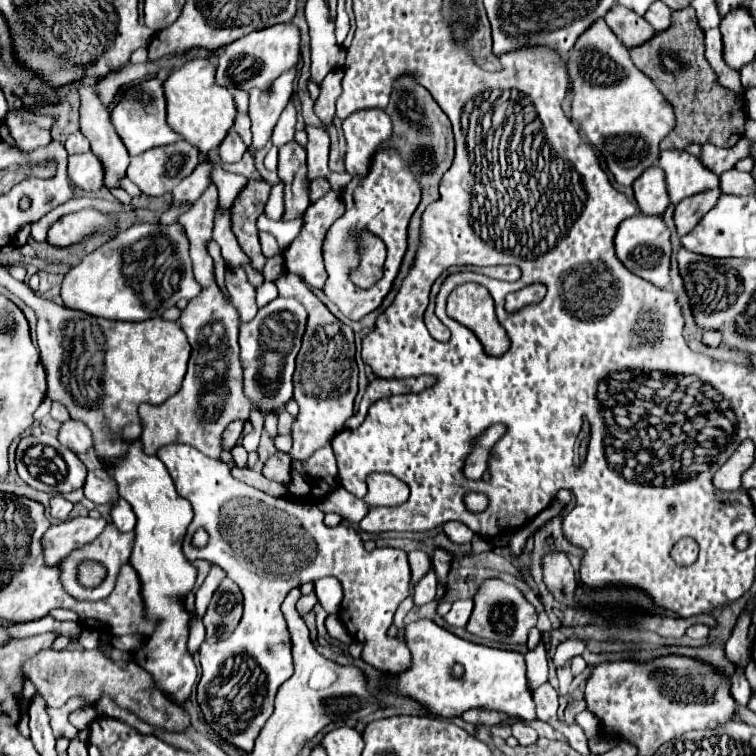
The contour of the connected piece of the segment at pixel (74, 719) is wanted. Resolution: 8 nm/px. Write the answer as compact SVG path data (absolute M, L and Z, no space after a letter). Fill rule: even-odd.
M78 708L74 713L70 714L69 721L76 729L88 729L90 721L98 719L96 709Z

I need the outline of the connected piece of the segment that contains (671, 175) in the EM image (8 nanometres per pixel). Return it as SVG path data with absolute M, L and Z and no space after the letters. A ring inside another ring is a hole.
M662 151L658 167L666 175L666 191L670 203L676 205L684 197L692 197L718 187L718 175L710 173L694 155L686 151Z

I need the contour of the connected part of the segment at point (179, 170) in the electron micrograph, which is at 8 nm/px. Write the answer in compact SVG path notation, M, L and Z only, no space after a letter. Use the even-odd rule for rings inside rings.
M176 141L166 147L154 147L138 157L132 157L128 165L128 179L136 183L146 195L164 195L172 191L184 177L188 177L188 173L194 171L198 161L200 161L198 149L194 149L186 141Z

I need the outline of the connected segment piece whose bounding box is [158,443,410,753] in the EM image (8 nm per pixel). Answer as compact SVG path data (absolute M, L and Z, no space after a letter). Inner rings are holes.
M182 443L166 445L158 451L158 457L166 465L176 491L192 503L194 521L188 527L184 537L184 553L190 561L206 559L222 567L228 577L240 587L244 595L244 615L236 627L236 631L218 643L202 643L200 647L200 665L202 665L202 679L198 683L198 705L204 713L206 723L230 745L250 753L254 749L254 739L262 731L264 723L272 715L274 697L278 687L288 681L294 673L292 661L292 641L286 629L284 615L280 613L280 605L292 587L298 587L306 581L316 581L322 575L334 575L342 589L344 589L344 611L340 619L348 633L364 643L362 659L376 669L388 673L404 673L410 669L410 651L404 643L390 639L386 631L392 625L394 613L398 605L410 595L410 567L406 551L392 549L392 547L376 547L374 551L366 551L362 547L362 539L354 527L338 525L326 527L324 513L314 503L304 501L288 501L280 497L270 497L242 481L230 477L230 469L220 459L210 459L202 455L198 449ZM196 529L208 531L208 545L194 547L192 537Z

